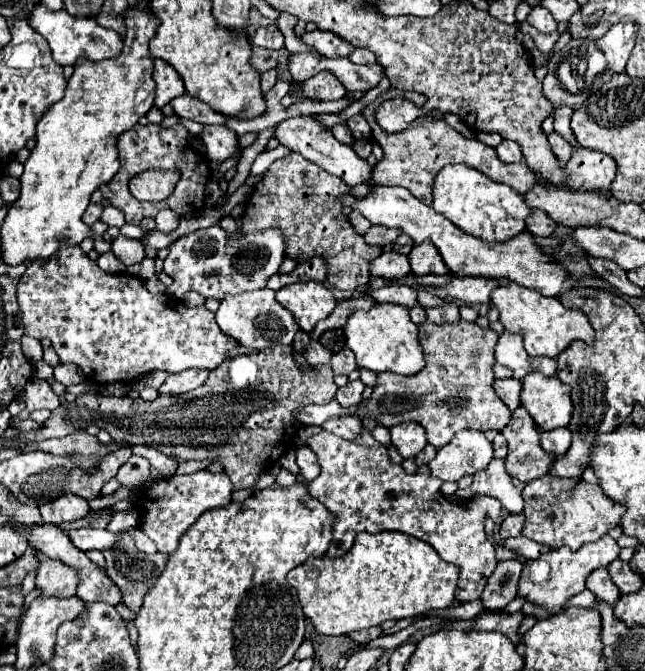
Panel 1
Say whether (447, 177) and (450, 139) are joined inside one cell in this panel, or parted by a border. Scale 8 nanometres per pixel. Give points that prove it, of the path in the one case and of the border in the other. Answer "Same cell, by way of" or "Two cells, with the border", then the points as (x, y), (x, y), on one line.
Two cells, with the border (431, 206), (435, 177), (448, 164), (468, 165), (485, 174), (489, 179), (502, 183)

